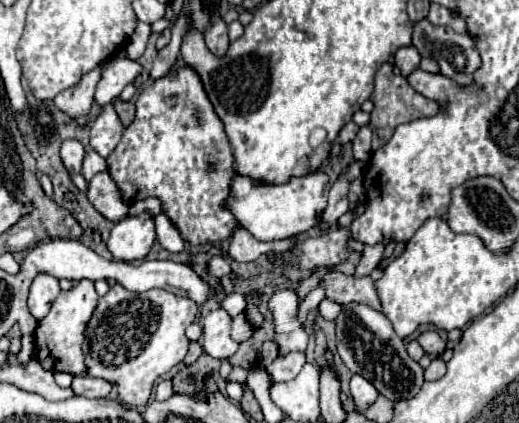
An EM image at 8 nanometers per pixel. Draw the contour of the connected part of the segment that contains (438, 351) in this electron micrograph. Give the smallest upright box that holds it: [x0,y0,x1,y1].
[418,331,446,355]

